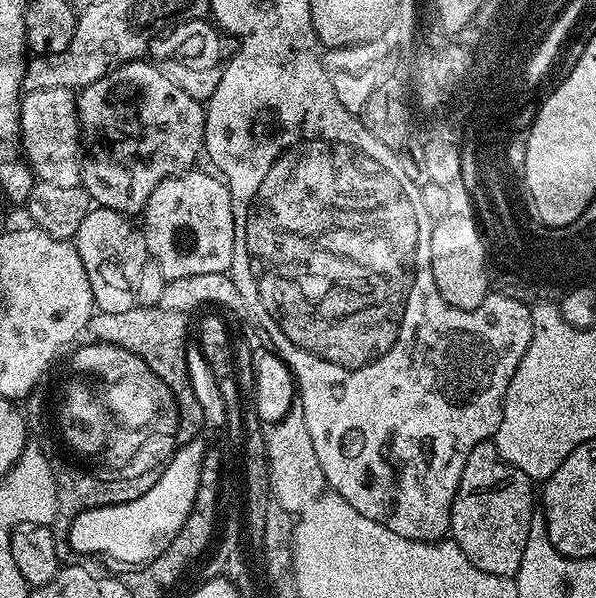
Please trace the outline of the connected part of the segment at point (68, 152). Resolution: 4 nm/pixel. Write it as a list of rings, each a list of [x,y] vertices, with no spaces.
[[[54,87],[25,92],[20,102],[18,137],[22,145],[24,141],[26,164],[40,181],[58,187],[74,187],[82,181],[82,138],[76,99],[73,90]]]

